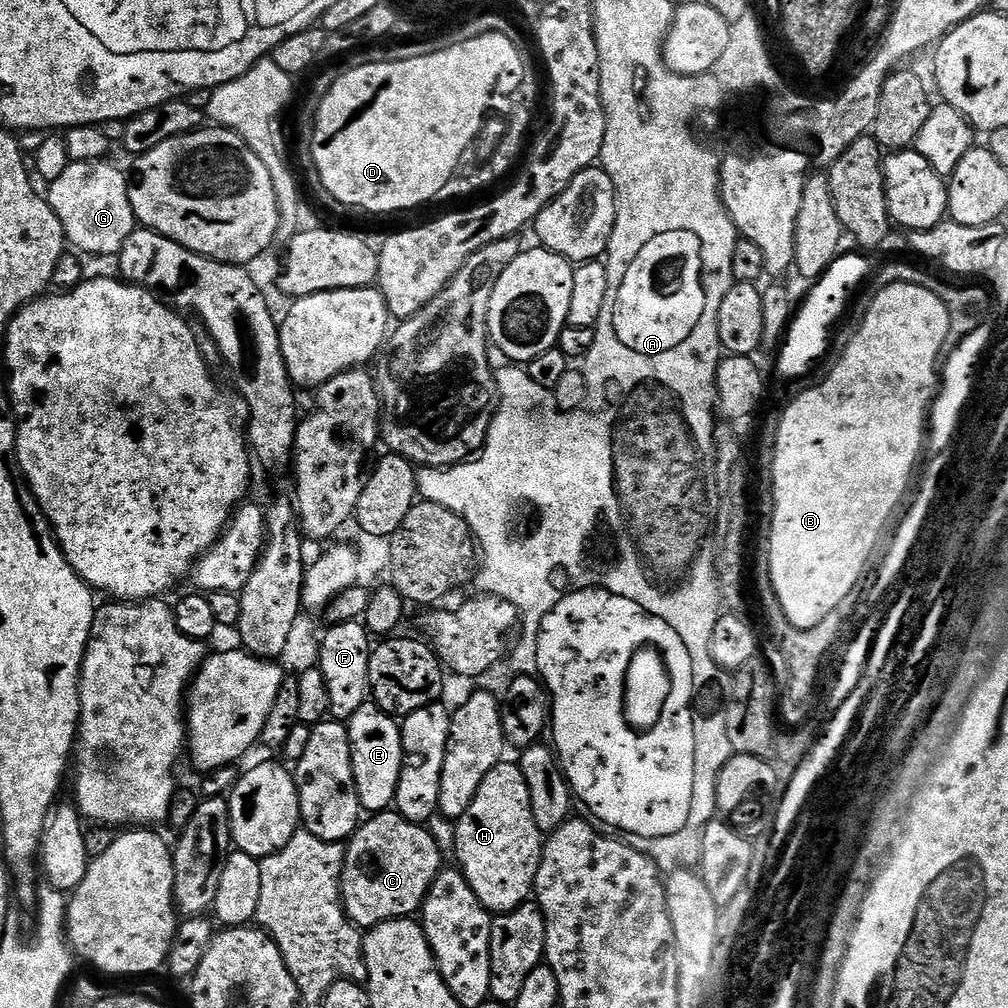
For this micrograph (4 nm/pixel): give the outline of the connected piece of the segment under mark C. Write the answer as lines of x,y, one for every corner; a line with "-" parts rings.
389,810
369,815
352,833
344,849
340,899
344,913
357,928
377,928
383,920
402,920
419,913
434,878
442,871
440,844
428,830

